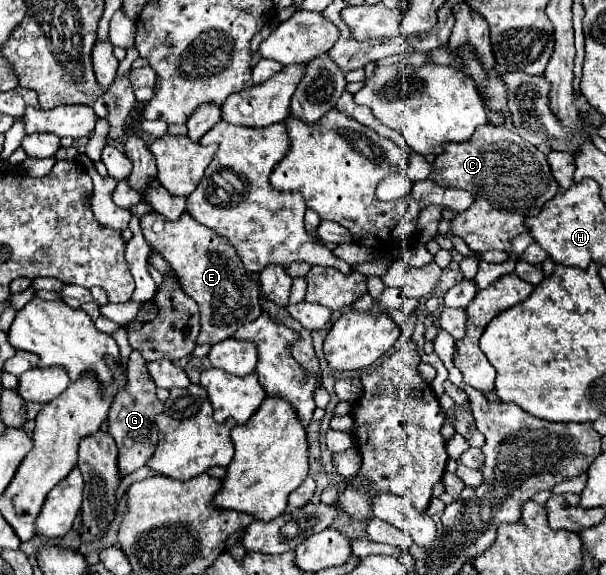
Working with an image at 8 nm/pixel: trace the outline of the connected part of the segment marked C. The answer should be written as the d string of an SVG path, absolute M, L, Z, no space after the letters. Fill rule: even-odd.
M483 124L471 140L443 146L443 154L435 158L431 180L441 186L457 186L473 192L475 202L469 210L451 220L453 232L465 240L475 252L503 250L511 252L511 240L527 232L525 218L537 216L547 200L559 192L559 184L551 174L551 166L543 152L531 142L519 138L509 126Z

